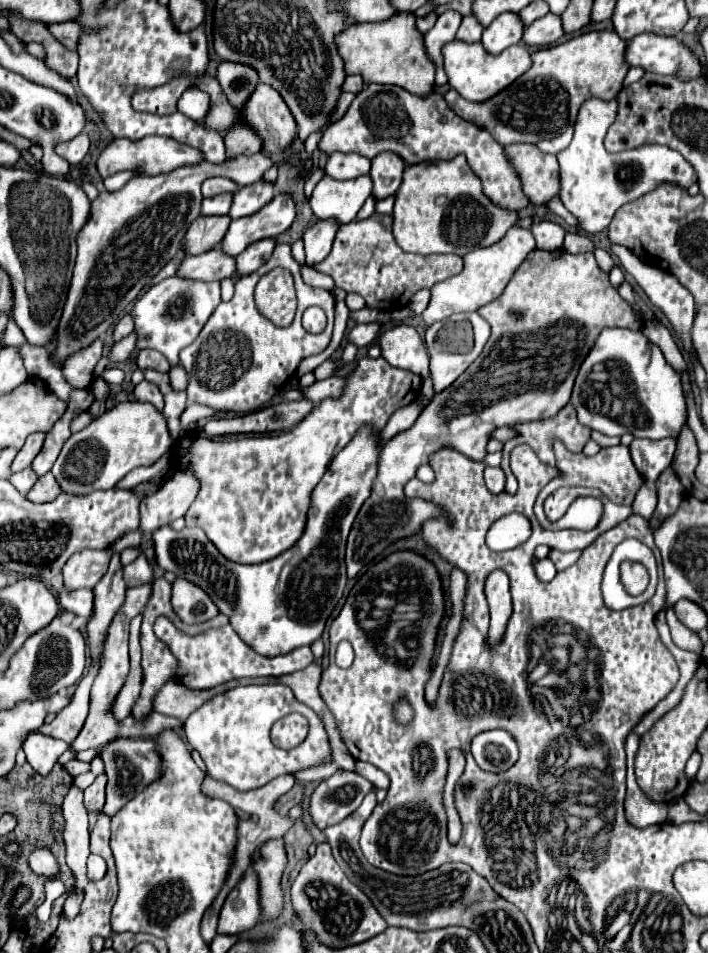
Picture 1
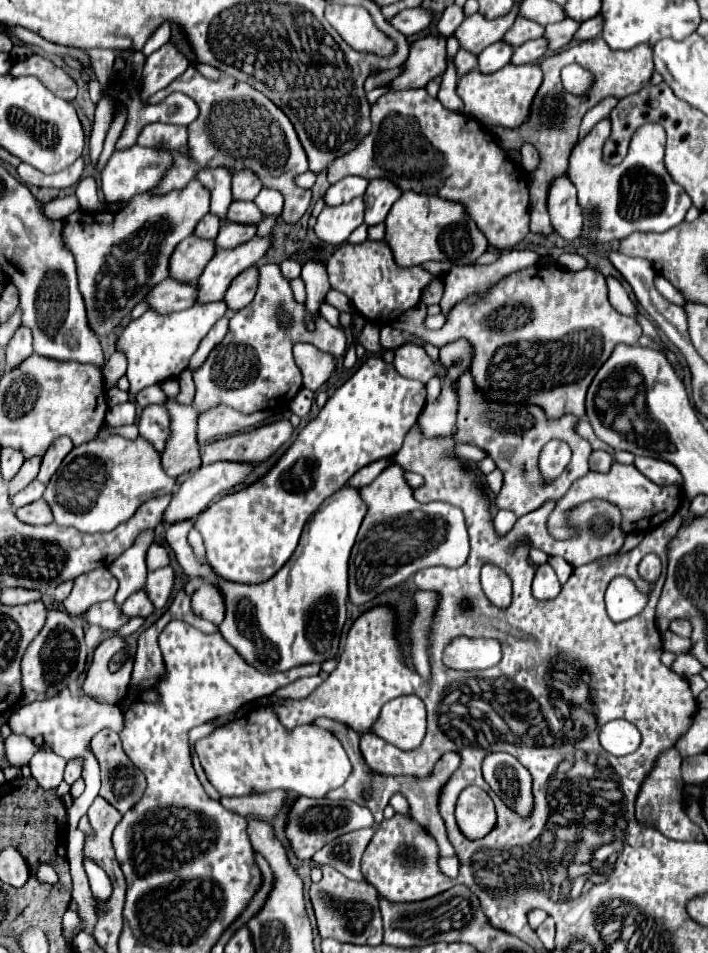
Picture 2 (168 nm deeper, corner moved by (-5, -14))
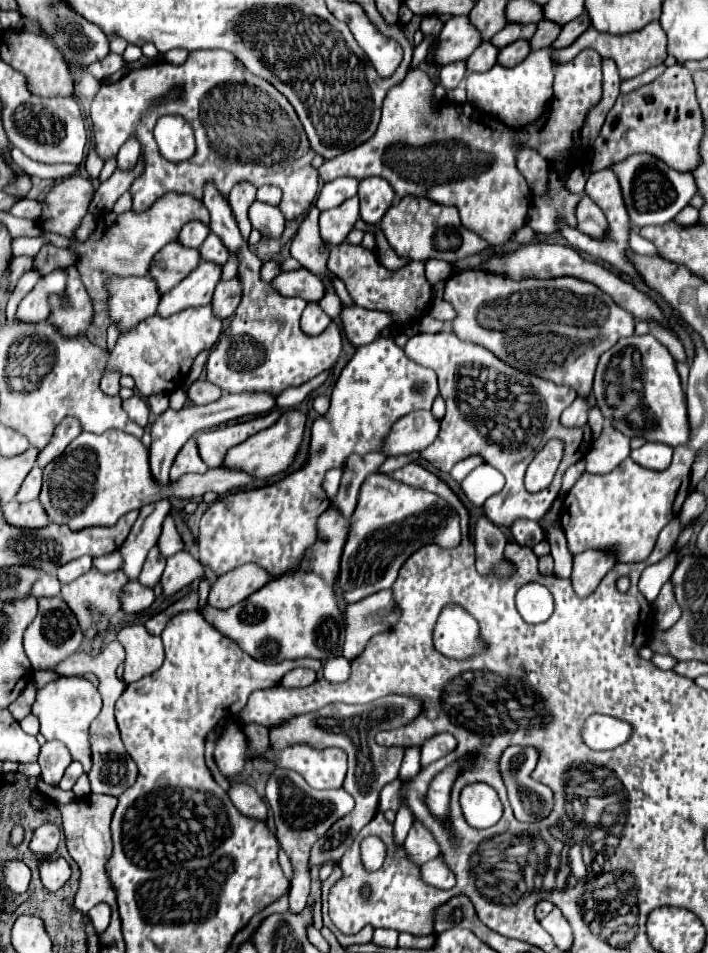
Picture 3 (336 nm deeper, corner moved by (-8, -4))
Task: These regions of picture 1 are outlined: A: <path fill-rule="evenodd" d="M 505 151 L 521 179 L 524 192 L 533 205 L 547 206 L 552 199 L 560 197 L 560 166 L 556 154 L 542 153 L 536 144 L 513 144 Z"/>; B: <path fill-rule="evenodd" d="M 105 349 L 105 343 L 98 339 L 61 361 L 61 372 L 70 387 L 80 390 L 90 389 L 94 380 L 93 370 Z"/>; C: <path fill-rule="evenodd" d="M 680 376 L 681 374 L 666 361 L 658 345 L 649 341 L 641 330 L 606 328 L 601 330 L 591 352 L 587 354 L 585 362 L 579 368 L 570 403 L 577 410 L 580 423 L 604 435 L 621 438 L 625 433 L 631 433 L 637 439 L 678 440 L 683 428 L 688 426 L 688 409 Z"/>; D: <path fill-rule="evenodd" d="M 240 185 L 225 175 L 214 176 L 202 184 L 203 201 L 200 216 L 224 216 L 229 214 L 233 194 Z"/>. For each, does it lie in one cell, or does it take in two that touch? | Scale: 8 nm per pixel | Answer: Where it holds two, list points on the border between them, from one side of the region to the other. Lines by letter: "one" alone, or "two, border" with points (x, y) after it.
A: one
B: one
C: one
D: two, border (232, 194), (223, 192), (204, 198)

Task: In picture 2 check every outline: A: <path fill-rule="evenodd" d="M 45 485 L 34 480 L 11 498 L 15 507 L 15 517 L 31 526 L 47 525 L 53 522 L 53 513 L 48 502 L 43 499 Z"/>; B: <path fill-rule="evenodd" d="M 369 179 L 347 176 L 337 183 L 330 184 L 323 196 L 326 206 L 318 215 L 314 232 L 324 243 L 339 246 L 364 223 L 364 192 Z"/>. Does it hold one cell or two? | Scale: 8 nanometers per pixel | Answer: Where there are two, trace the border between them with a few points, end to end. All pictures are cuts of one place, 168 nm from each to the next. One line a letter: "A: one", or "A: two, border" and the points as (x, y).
A: two, border (42, 498), (38, 498), (15, 510)
B: two, border (362, 196), (357, 196), (337, 205), (326, 206)

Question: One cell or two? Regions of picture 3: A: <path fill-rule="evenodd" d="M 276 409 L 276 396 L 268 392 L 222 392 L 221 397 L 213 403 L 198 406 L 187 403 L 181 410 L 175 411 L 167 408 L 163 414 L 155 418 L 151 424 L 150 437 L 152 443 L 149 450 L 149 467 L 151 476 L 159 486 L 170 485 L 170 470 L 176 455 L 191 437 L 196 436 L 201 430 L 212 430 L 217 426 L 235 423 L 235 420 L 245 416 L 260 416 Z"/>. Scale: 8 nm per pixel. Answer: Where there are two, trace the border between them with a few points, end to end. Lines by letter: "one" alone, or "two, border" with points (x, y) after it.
A: one

